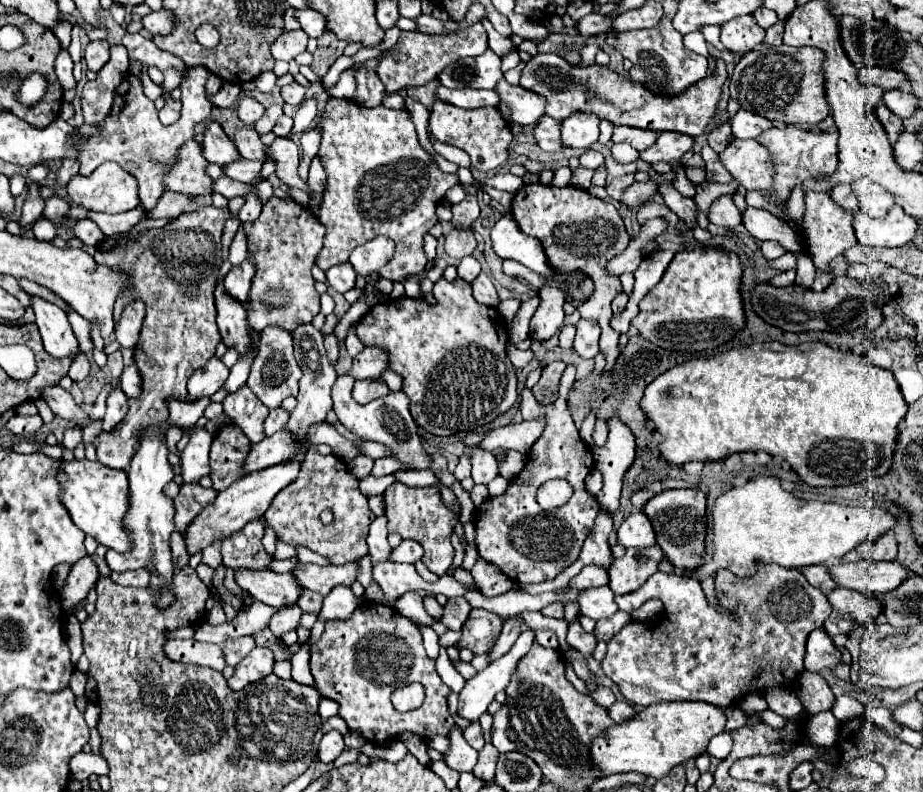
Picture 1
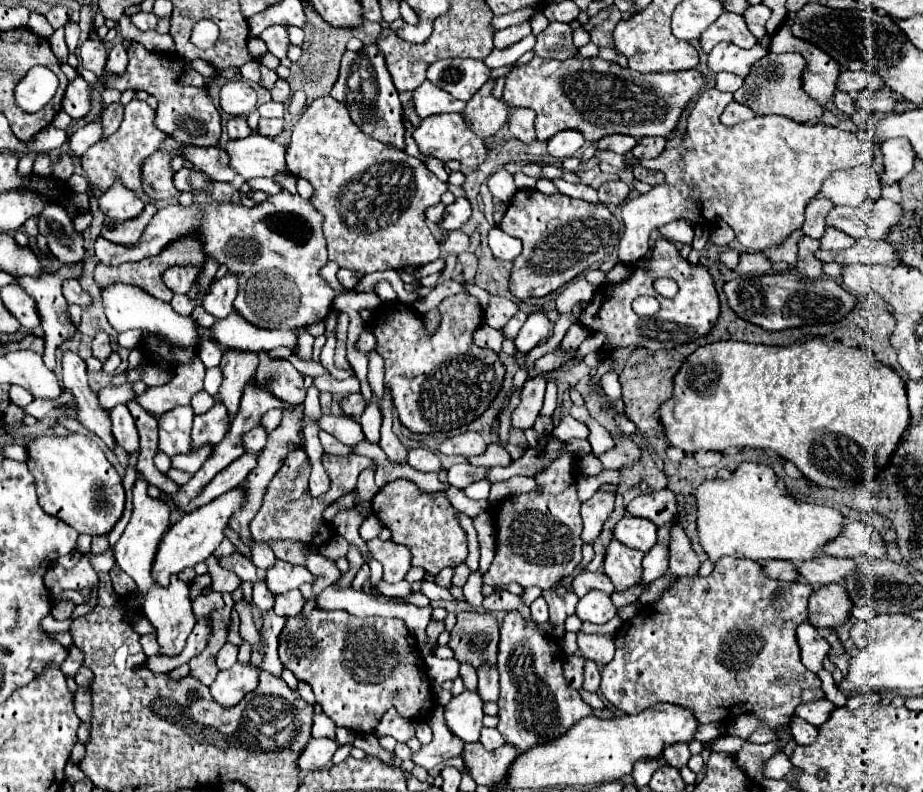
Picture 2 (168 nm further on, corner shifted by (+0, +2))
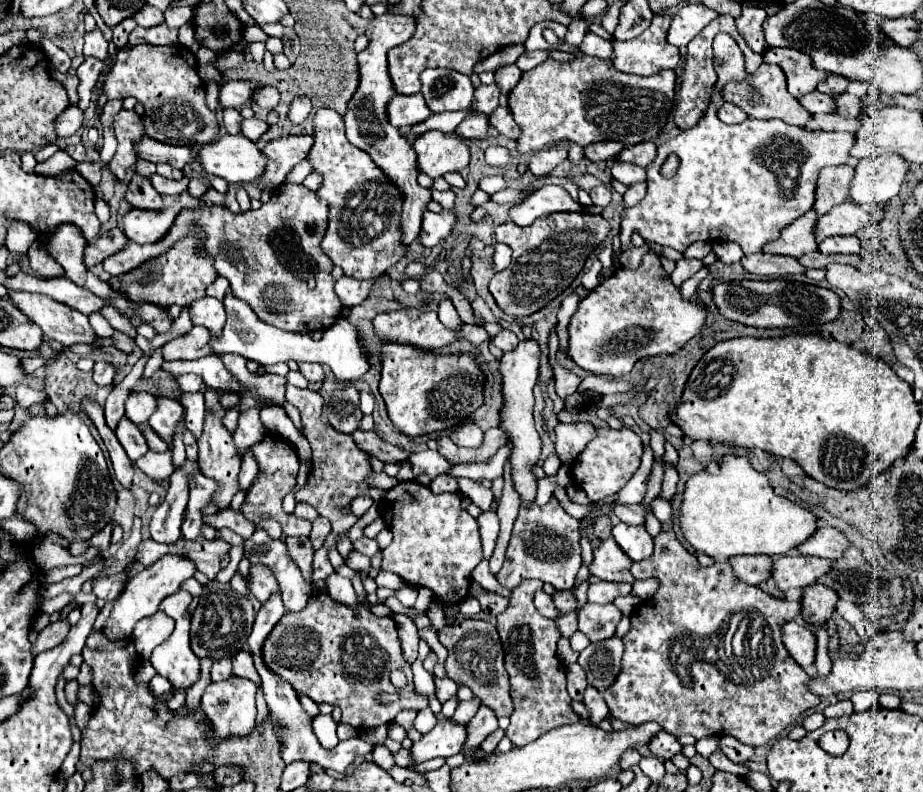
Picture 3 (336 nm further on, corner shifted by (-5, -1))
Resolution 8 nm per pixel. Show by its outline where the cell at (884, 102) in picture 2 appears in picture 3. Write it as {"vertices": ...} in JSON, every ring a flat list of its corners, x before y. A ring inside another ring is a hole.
{"vertices":[[846,92,836,96,836,114,844,118,858,118,862,114,862,98]]}

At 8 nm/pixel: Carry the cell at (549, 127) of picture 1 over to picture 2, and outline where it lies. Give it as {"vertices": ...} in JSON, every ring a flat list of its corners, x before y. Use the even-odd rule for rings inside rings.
{"vertices":[[521,107,513,109,511,119,509,119,509,129,523,143,537,141,535,139,535,111,521,109]]}

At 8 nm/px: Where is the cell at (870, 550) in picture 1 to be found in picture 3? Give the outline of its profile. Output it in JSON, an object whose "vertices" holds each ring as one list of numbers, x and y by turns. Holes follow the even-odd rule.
{"vertices":[[820,524,818,530,816,530,816,534,812,534,812,538,808,538,808,542,802,542,800,546,796,546,796,550,800,554,836,560,836,558,842,556,842,552,848,546,850,546,850,542,846,540,846,536,842,532,838,532,832,526]]}

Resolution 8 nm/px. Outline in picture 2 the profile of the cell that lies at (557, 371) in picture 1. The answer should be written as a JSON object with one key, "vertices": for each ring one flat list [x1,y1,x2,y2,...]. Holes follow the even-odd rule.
{"vertices":[[537,375,535,379,527,379,523,385,523,393,521,393,521,403,513,413,513,427,521,427,521,429,529,429,535,425,535,419,541,411,543,405,543,395,545,395,545,385,547,385,547,377,545,375]]}

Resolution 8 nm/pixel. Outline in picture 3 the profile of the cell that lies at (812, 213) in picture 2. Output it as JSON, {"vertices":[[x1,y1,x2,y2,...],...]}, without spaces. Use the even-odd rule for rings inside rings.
{"vertices":[[810,210,808,214,804,214,802,218,798,218,796,222,792,222,792,226,786,226,780,232,780,238,776,238,776,242,768,242,768,246,764,246,764,254,774,254,774,256,794,256,800,258,800,254,818,250,816,240,814,240,814,226,816,226,816,212]]}

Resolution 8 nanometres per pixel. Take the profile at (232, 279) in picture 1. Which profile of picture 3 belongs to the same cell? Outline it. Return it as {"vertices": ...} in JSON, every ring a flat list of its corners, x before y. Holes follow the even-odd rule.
{"vertices":[[200,298,196,302,188,304,190,310,190,320,194,326,204,326,212,336,220,336,224,322,226,322,226,312,224,304,216,298]]}

